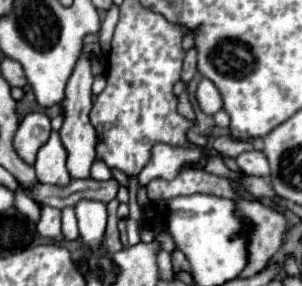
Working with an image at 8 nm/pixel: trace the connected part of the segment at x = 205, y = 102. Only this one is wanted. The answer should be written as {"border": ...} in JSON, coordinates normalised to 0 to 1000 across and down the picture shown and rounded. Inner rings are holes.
{"border":[[[672,273],[659,287],[659,308],[652,308],[652,357],[666,371],[666,385],[692,406],[719,399],[732,378],[738,378],[738,350],[732,350],[732,329],[725,315],[712,308],[712,294],[685,273]]]}

